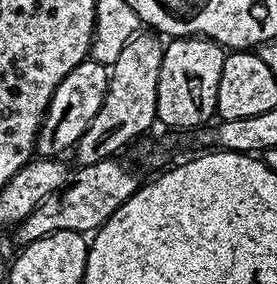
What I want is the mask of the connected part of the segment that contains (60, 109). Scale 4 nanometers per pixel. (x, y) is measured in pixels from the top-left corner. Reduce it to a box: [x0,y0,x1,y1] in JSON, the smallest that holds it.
[35,59,109,158]

